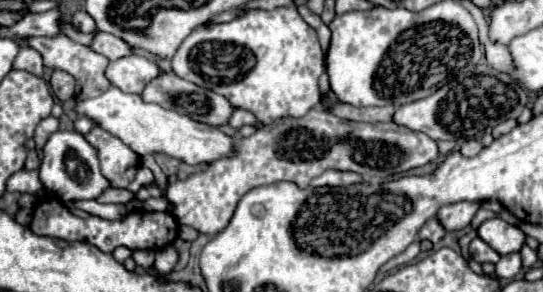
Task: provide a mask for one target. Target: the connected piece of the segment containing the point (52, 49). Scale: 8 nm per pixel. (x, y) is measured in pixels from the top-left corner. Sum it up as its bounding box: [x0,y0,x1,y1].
[26,34,112,102]

